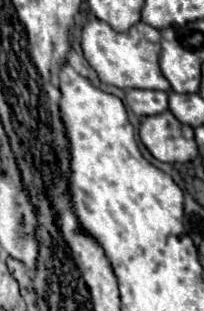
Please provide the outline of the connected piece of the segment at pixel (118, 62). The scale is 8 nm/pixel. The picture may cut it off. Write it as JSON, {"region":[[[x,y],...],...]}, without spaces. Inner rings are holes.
{"region":[[[88,20],[82,28],[80,46],[84,52],[84,58],[88,64],[96,70],[98,78],[104,84],[118,86],[122,90],[128,88],[142,88],[142,90],[170,90],[168,80],[164,80],[160,66],[158,66],[158,54],[160,54],[160,32],[144,22],[134,24],[128,34],[120,34],[112,30],[102,20]]]}

